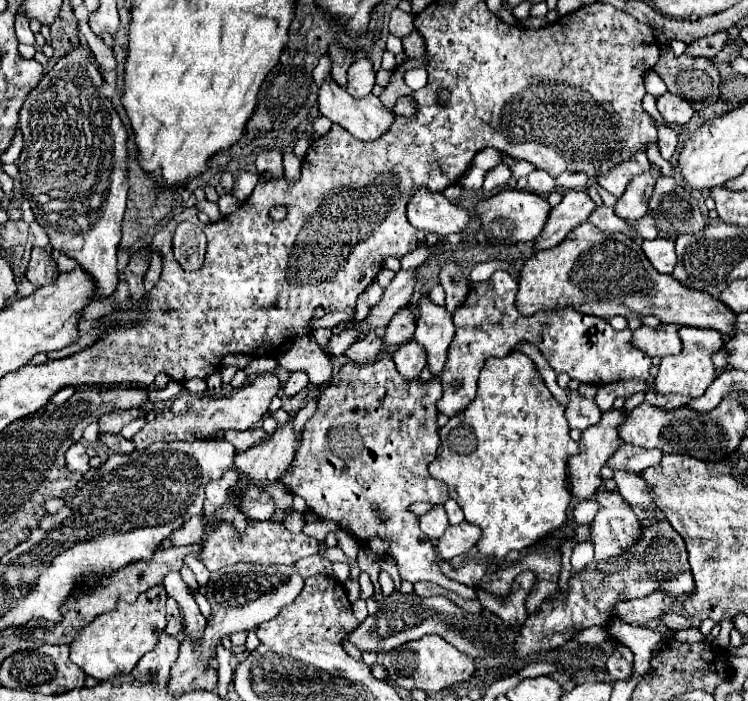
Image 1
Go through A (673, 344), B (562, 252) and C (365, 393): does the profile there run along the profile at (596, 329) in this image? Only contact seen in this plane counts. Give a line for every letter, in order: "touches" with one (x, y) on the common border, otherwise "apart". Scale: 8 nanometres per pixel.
A: touches (639, 348)
B: touches (552, 309)
C: touches (440, 397)

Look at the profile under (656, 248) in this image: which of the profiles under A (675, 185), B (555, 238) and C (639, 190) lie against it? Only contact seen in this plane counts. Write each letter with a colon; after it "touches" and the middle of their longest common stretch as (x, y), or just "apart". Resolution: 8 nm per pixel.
A: touches (668, 235)
B: apart
C: apart

